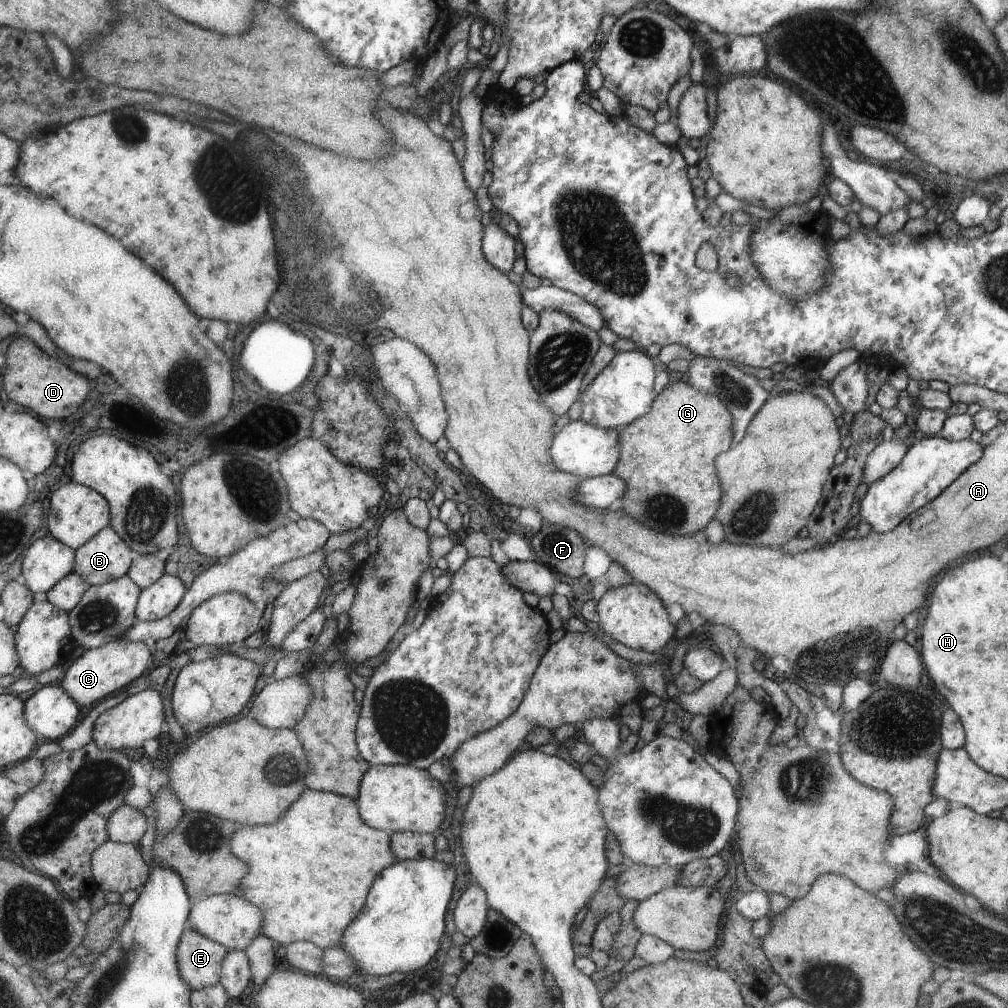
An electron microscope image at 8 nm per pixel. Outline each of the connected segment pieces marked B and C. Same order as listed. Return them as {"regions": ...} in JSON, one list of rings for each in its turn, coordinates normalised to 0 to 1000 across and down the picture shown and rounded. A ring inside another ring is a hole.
{"regions":[[[[108,521],[75,545],[75,566],[89,581],[101,580],[126,570],[136,551]]],[[[118,635],[107,640],[85,644],[83,648],[65,665],[61,681],[82,700],[90,700],[108,688],[121,687],[130,679],[136,678],[136,673],[147,664],[152,642],[145,636]]]]}

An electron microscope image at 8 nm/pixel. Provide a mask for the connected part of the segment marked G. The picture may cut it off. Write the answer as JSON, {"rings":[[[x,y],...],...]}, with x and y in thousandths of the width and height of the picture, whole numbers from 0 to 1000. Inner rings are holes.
{"rings":[[[678,375],[669,381],[662,380],[648,396],[644,409],[628,416],[615,427],[615,454],[607,468],[621,478],[620,490],[616,494],[618,508],[636,516],[636,520],[648,524],[650,528],[682,532],[695,526],[713,504],[713,469],[707,458],[711,450],[727,441],[726,431],[726,410],[714,394],[688,386]]]}

